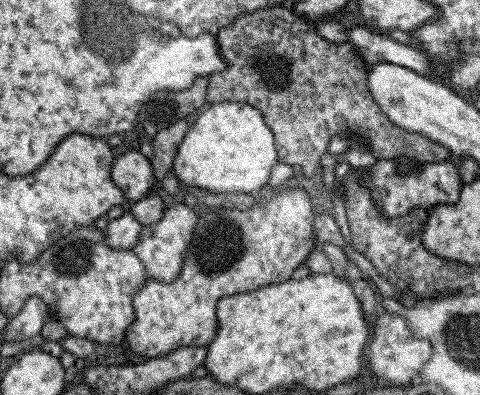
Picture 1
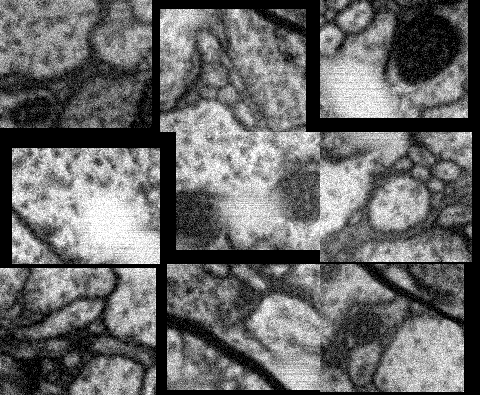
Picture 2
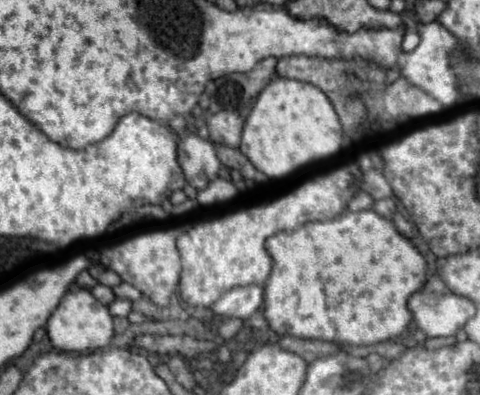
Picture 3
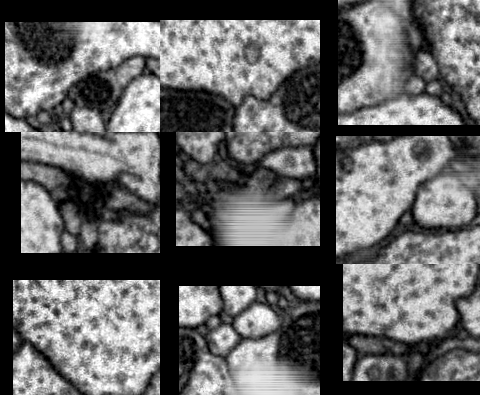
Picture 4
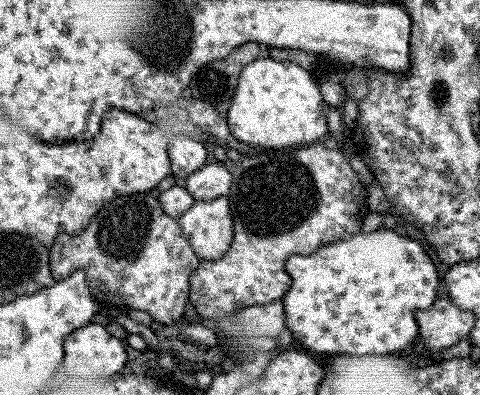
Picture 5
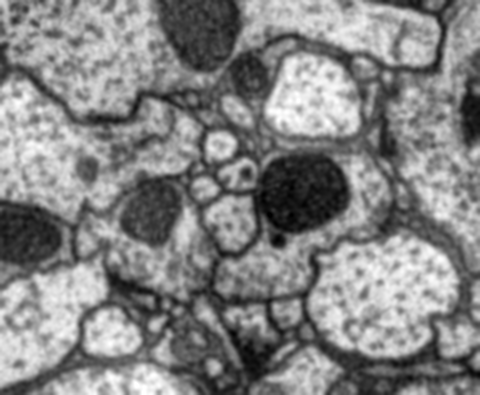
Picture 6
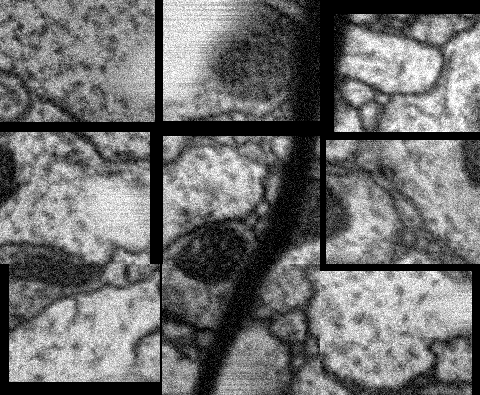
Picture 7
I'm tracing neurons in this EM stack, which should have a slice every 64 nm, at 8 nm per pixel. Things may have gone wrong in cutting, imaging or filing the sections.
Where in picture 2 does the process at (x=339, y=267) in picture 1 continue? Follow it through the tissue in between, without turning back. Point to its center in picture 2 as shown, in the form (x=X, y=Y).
(x=215, y=75)

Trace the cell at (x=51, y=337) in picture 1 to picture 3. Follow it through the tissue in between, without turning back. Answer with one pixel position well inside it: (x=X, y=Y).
(x=106, y=277)

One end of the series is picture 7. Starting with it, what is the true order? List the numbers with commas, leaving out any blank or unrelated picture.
7, 6, 5, 4, 3, 2, 1

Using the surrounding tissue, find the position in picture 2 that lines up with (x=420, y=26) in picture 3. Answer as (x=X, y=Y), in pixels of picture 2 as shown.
(x=254, y=287)

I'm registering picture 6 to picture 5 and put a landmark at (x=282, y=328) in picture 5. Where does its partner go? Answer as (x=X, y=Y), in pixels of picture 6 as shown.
(x=297, y=324)

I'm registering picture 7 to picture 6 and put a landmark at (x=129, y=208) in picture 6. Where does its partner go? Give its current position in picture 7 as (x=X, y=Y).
(x=182, y=252)

